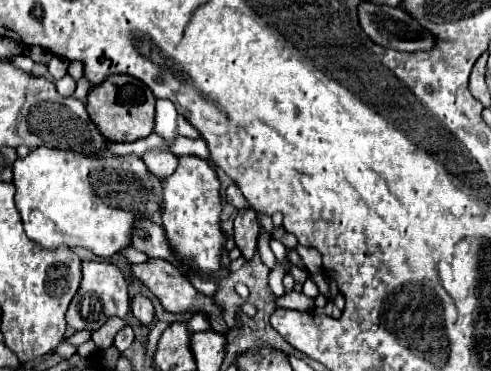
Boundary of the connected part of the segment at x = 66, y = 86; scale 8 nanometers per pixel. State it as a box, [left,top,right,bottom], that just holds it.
[56,74,76,96]

